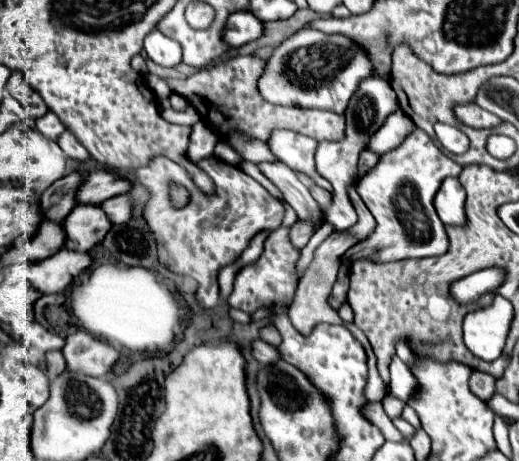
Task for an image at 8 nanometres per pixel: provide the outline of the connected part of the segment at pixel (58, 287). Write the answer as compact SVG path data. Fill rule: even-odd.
M59 250L57 254L35 262L29 268L29 282L41 294L59 294L63 292L87 266L91 264L89 254Z

